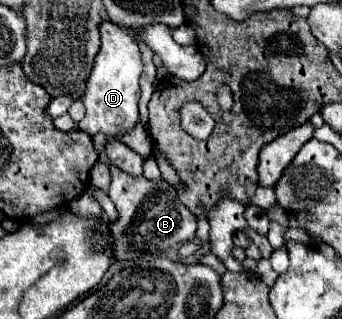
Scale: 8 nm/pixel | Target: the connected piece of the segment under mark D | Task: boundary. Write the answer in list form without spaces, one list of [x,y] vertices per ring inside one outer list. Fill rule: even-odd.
[[[110,21],[100,23],[100,51],[96,55],[94,71],[88,79],[88,87],[84,93],[84,105],[86,105],[86,117],[78,123],[78,127],[90,135],[104,133],[108,137],[128,131],[138,123],[138,99],[140,99],[140,73],[144,69],[140,47],[136,43],[136,37],[122,29],[120,25],[114,25]]]

